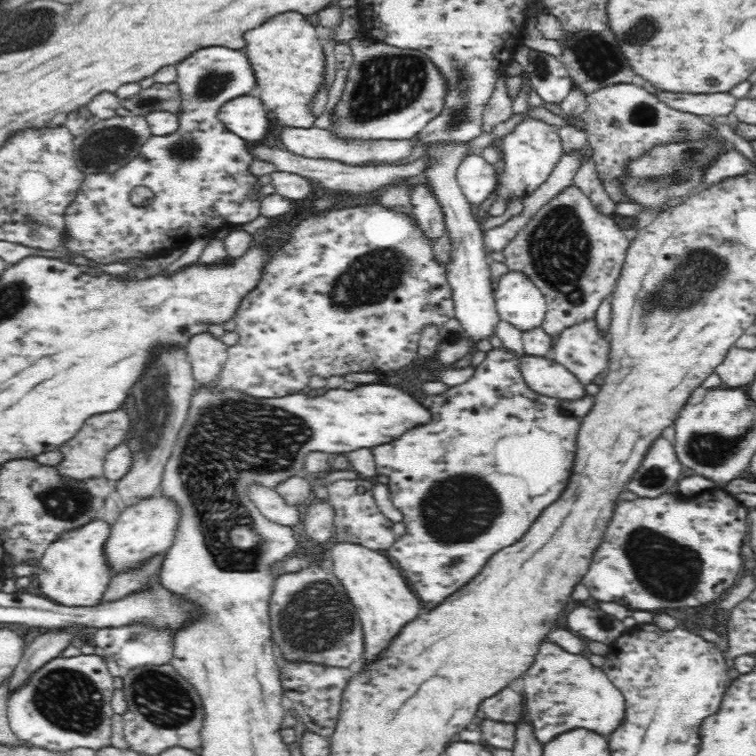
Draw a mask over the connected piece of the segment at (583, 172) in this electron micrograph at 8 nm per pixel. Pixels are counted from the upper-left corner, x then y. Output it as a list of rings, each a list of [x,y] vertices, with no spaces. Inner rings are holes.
[[[586,160],[574,175],[572,186],[580,190],[602,215],[611,216],[616,213],[617,204],[610,199],[603,182],[599,179],[597,167],[593,160]]]

